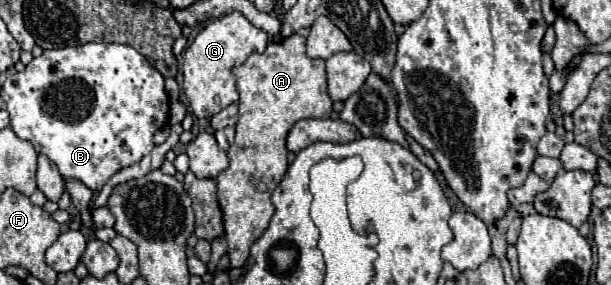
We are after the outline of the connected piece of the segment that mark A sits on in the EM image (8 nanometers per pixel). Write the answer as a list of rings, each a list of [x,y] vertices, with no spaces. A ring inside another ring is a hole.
[[[292,34],[280,42],[270,42],[262,54],[250,54],[250,58],[236,70],[236,76],[240,94],[236,140],[228,150],[230,166],[216,176],[218,202],[224,212],[230,268],[244,266],[250,246],[270,224],[274,214],[270,194],[288,170],[286,136],[290,128],[302,118],[328,118],[332,114],[324,60],[312,60],[306,56],[306,38],[300,34]],[[250,176],[266,182],[268,192],[258,192],[250,184]]]

